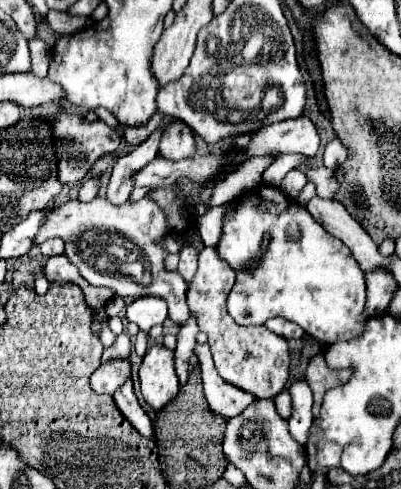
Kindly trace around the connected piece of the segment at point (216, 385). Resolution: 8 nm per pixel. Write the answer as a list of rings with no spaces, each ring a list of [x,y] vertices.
[[[197,344],[193,352],[195,352],[197,360],[199,360],[201,380],[203,380],[205,398],[209,402],[209,410],[215,412],[215,416],[233,418],[241,410],[245,410],[245,406],[249,406],[253,402],[255,396],[251,396],[249,392],[245,392],[245,390],[241,390],[237,386],[231,386],[225,380],[221,380],[221,376],[215,370],[209,346]]]

